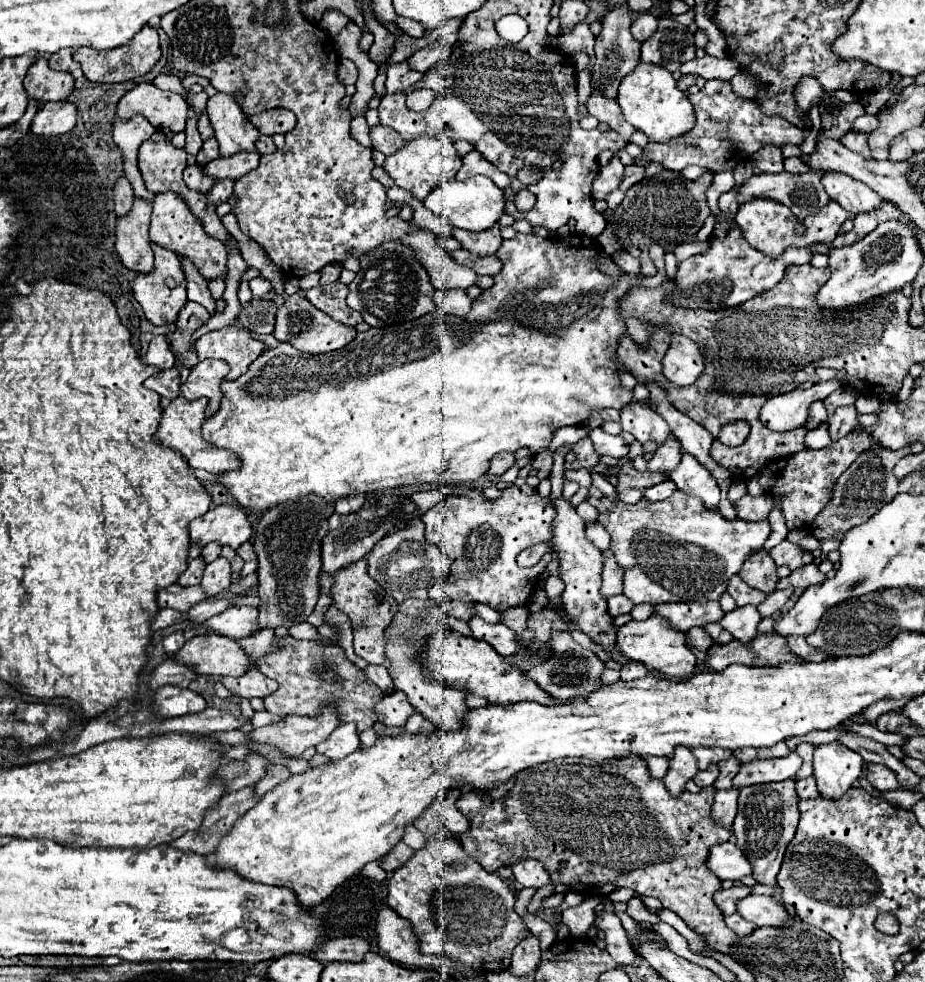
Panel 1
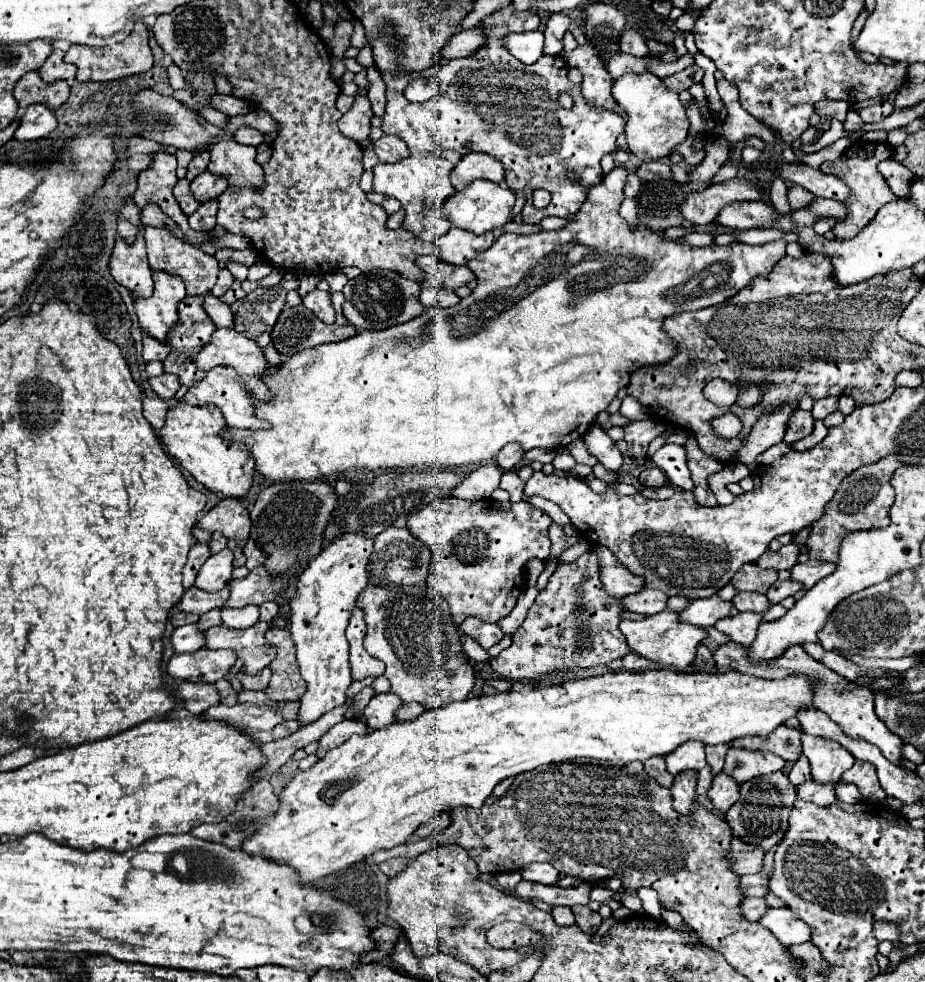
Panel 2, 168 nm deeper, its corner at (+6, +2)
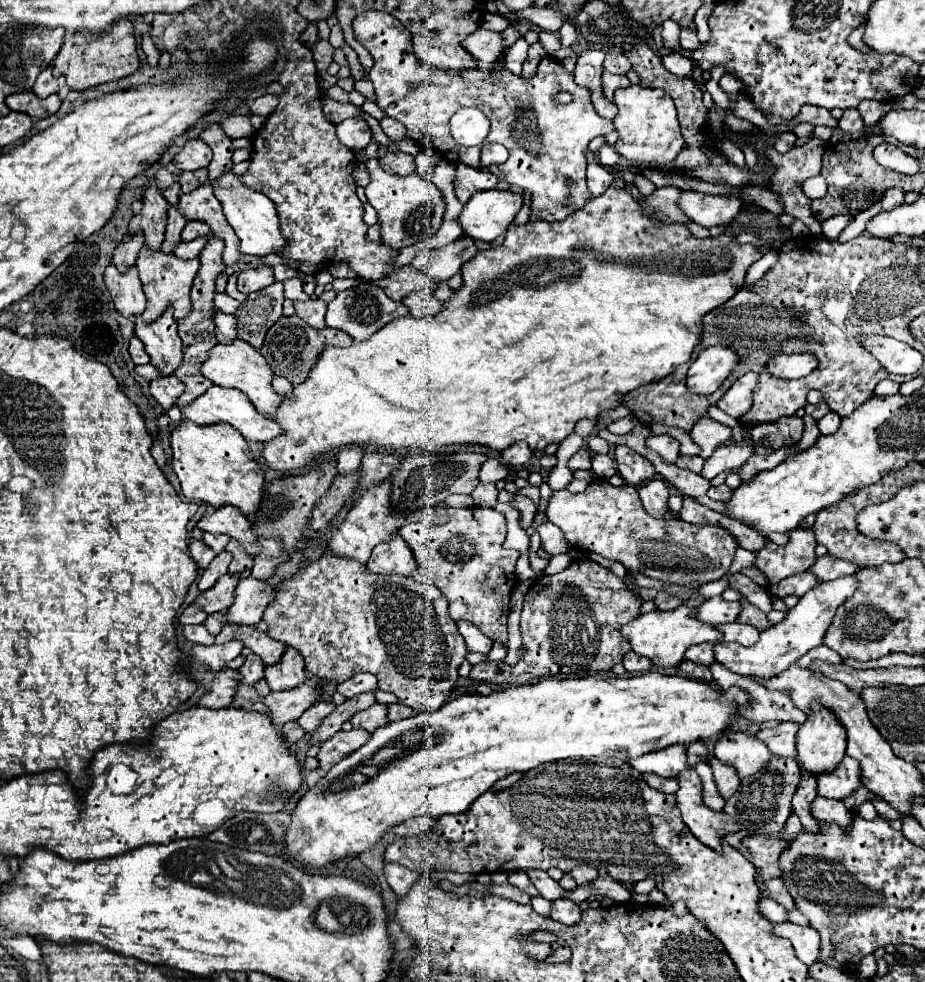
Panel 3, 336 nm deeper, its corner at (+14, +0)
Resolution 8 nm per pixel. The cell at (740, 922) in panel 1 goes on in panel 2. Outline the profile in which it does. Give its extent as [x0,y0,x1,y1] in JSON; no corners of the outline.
[741,897,769,921]

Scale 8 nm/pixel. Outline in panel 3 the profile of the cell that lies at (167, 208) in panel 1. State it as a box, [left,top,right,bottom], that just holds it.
[137,245,201,321]

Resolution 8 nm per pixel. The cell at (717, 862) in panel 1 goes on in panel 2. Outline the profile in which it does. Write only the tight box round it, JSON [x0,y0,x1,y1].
[729,837,765,875]

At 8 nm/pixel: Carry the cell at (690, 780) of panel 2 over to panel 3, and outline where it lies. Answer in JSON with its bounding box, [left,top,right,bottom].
[677,767,739,851]

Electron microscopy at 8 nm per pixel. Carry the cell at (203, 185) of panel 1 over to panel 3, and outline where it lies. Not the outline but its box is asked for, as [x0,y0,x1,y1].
[161,207,187,251]

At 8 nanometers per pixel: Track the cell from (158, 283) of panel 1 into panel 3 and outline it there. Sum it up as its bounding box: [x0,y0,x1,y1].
[135,307,183,375]

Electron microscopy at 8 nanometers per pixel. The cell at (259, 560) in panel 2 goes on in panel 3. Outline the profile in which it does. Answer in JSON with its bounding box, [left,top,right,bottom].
[251,539,291,579]

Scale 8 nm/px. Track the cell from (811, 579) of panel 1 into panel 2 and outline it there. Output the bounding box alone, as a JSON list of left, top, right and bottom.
[791,561,835,589]

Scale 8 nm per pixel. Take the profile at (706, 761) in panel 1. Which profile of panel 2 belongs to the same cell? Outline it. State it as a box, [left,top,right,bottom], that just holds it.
[665,741,707,775]

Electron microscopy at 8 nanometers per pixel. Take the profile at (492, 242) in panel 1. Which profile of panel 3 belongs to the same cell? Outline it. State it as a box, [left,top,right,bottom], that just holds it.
[411,235,477,281]

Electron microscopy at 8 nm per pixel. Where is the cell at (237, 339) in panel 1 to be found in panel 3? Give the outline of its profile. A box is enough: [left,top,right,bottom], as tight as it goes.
[201,339,281,415]

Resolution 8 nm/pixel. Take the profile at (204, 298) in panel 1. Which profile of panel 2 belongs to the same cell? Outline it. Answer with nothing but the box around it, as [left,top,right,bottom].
[203,293,233,329]

